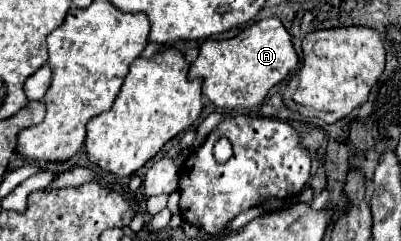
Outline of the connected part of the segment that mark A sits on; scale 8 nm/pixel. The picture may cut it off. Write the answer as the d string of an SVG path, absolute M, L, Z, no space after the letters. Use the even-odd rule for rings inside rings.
M265 18L257 24L243 28L229 40L207 40L199 48L197 60L191 64L187 78L199 78L203 82L203 94L219 108L233 110L237 106L257 106L285 76L297 70L299 58L291 44L291 36L285 32L277 18Z

